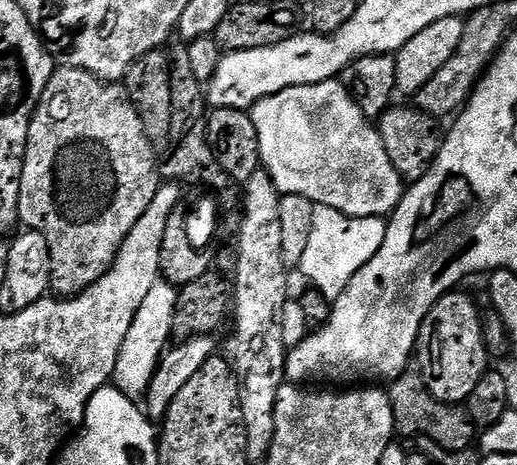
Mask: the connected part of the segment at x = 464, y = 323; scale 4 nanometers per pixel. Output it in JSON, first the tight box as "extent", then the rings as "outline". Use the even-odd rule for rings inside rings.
{"extent":[416,291,488,405],"outline":[[[462,291],[445,293],[430,308],[422,320],[416,346],[417,372],[421,373],[428,391],[449,405],[465,403],[468,395],[472,395],[476,388],[476,383],[480,383],[488,371],[488,354],[479,306],[474,306],[474,301],[468,294],[458,292]]]}

